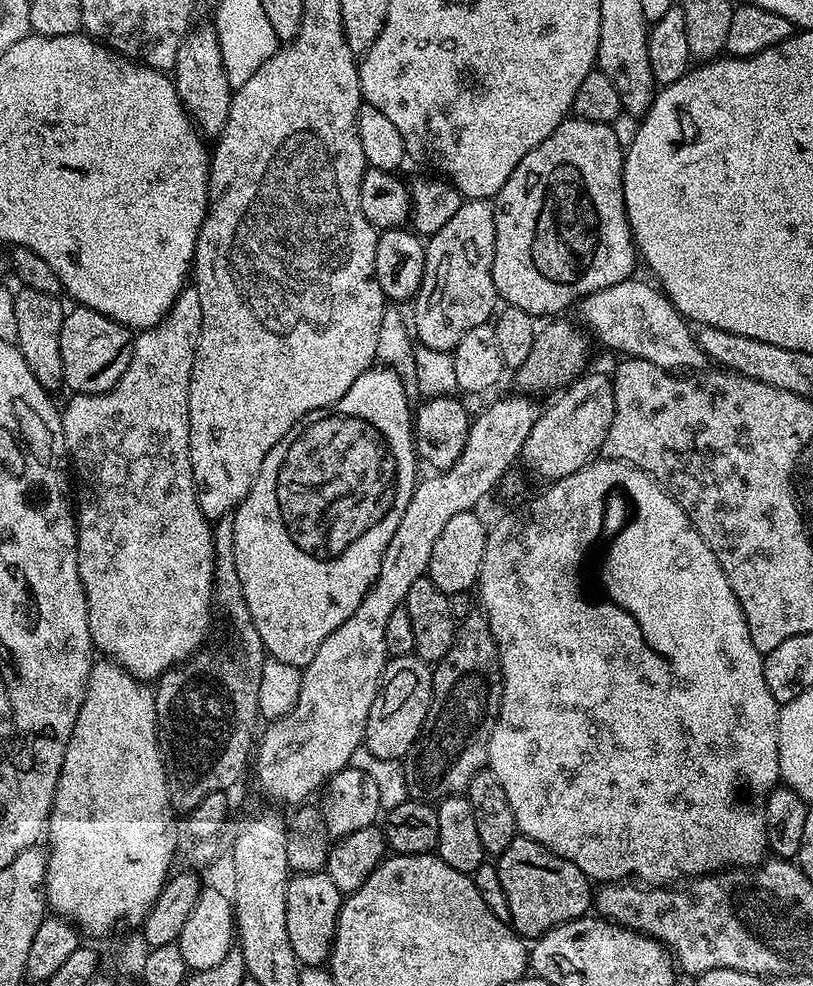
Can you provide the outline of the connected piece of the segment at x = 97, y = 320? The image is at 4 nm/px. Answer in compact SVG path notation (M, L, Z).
M76 306L65 315L62 322L62 334L60 335L60 349L62 350L62 370L67 391L81 396L97 396L99 392L108 392L126 374L132 357L134 336L125 325L103 316L101 312L95 312L92 308Z

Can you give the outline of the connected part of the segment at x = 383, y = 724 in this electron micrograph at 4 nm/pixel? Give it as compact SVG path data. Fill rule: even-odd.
M394 656L384 666L384 675L370 714L366 718L363 747L376 760L403 761L420 736L432 701L432 668L419 656Z

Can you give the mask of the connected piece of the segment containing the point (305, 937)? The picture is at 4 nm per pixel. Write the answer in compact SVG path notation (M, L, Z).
M327 871L301 872L289 879L286 890L286 934L290 934L290 946L294 946L294 954L301 965L320 966L331 957L341 903L342 893L334 882L330 882Z

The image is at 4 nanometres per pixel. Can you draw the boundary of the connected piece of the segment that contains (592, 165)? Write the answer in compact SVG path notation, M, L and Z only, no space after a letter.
M566 118L545 140L538 146L534 146L534 150L530 150L530 154L526 154L526 158L522 158L522 162L518 162L518 166L514 166L510 178L506 178L502 190L496 193L492 210L494 214L492 277L494 278L497 297L505 305L520 307L533 318L540 318L540 316L552 318L563 313L560 312L563 308L570 307L572 303L573 307L594 291L614 286L615 283L620 283L623 280L633 279L635 272L632 271L636 268L636 260L638 264L638 249L632 235L632 227L628 224L628 215L624 209L624 157L626 152L622 144L620 148L620 140L616 137L616 132L612 127L611 123L596 124L592 120Z

